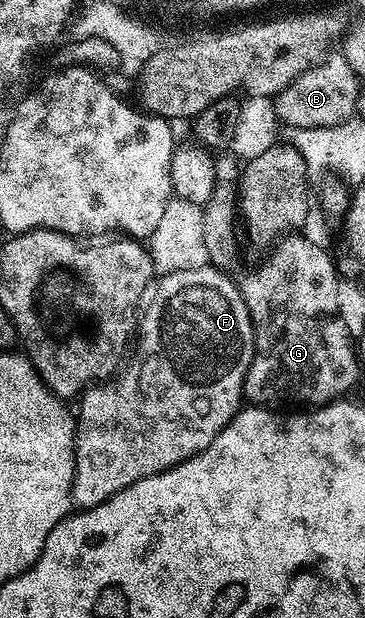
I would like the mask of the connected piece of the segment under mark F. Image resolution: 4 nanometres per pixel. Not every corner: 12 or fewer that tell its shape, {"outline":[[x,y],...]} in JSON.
{"outline":[[208,264],[162,275],[135,363],[82,395],[92,510],[213,444],[255,325]]}

